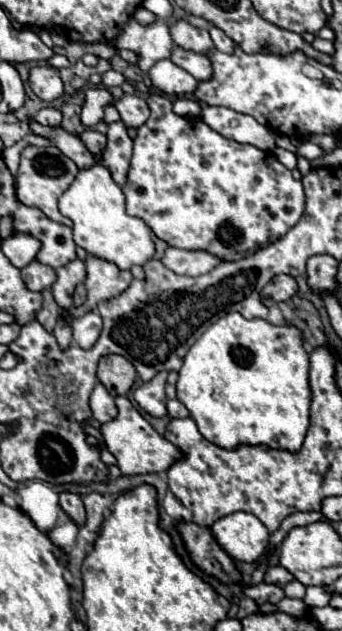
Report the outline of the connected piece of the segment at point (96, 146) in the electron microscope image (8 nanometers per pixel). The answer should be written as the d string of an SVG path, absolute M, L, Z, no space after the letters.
M85 130L85 132L81 134L81 140L85 142L87 150L95 156L95 160L101 160L101 154L103 154L103 150L105 150L105 146L107 146L105 134L95 132L95 130Z

